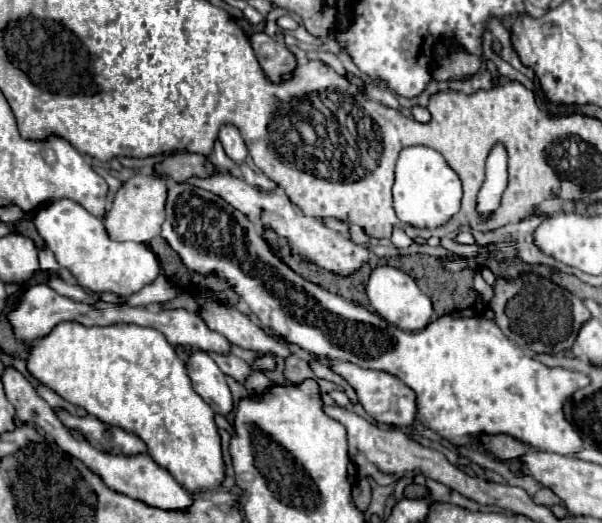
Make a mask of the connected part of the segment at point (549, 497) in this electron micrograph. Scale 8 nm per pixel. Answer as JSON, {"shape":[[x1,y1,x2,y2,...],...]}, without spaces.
{"shape":[[541,488,535,496,533,496,533,502,539,504,539,506,553,506,553,504,561,504,561,498,549,490,549,488]]}

